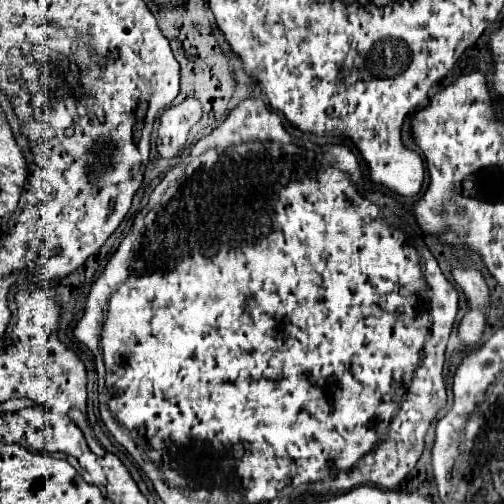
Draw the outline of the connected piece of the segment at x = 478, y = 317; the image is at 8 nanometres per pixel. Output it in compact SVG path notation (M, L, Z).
M470 308L470 310L464 314L464 318L462 318L460 326L458 326L460 340L462 340L464 344L468 344L468 346L478 344L482 332L484 332L484 326L486 326L486 312L484 312L484 310L474 310L474 308Z

